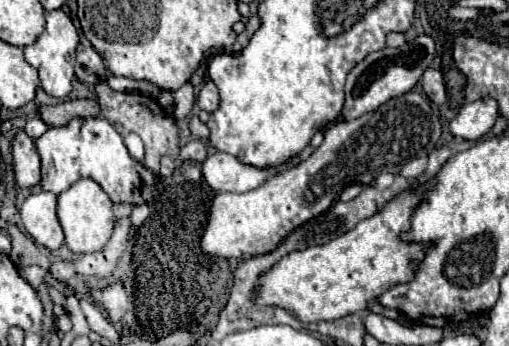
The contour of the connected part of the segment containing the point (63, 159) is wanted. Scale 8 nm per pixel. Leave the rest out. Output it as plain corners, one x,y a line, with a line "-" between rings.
104,117
72,119
66,127
50,127
44,135
34,139
34,143
42,163
42,183
34,187
38,191
50,191
54,195
60,195
78,179
92,177
96,183
100,183
100,187
110,195
114,203
138,205
152,199
158,189
158,179
148,169
144,169
144,165
136,163
128,155
120,133

